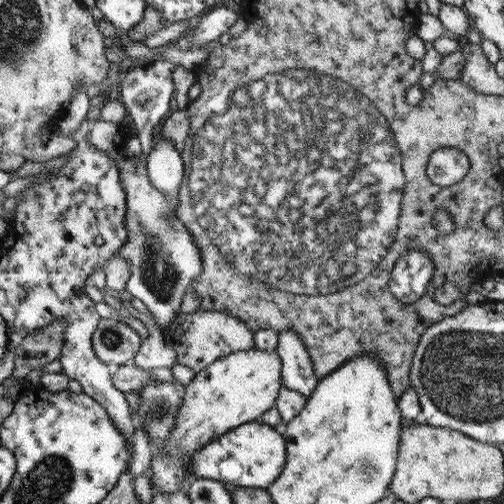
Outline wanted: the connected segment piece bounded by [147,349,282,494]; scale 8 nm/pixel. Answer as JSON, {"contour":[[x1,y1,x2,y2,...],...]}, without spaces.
{"contour":[[257,349,244,350,220,358,184,388,182,405,178,407,172,433,159,452,153,452,150,477,155,494,178,493,182,482,188,478,192,456,211,444,212,439,226,435,240,425,259,420,279,398,282,387,282,364,279,354]]}

